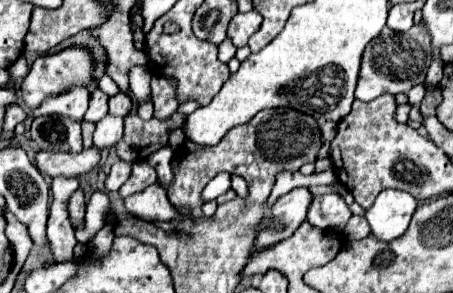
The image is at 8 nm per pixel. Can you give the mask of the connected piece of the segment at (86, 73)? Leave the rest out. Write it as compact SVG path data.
M70 46L56 54L38 56L34 60L34 64L30 66L30 72L22 80L22 96L24 96L26 106L30 110L38 108L48 96L58 96L60 92L66 92L72 86L80 86L80 80L86 80L86 88L88 88L92 82L94 68L96 68L94 56L92 56L90 48L86 48L86 46Z

